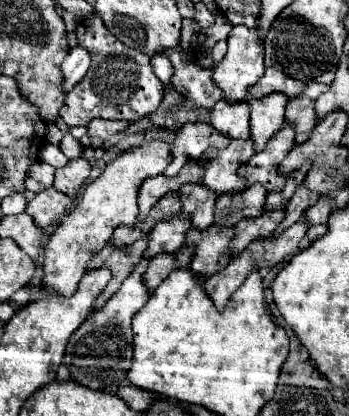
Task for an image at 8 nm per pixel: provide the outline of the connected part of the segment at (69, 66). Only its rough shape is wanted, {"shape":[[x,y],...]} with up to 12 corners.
{"shape":[[72,48],[62,62],[66,92],[86,76],[90,52]]}

